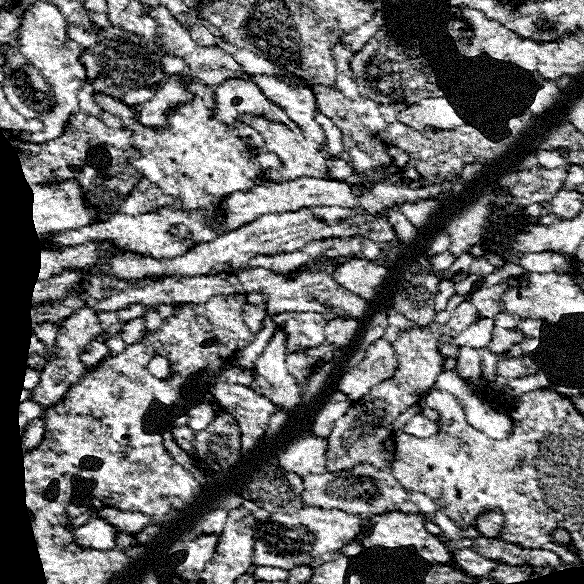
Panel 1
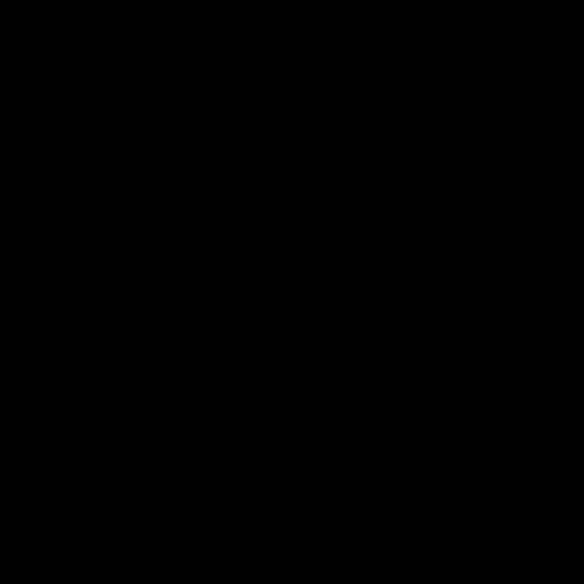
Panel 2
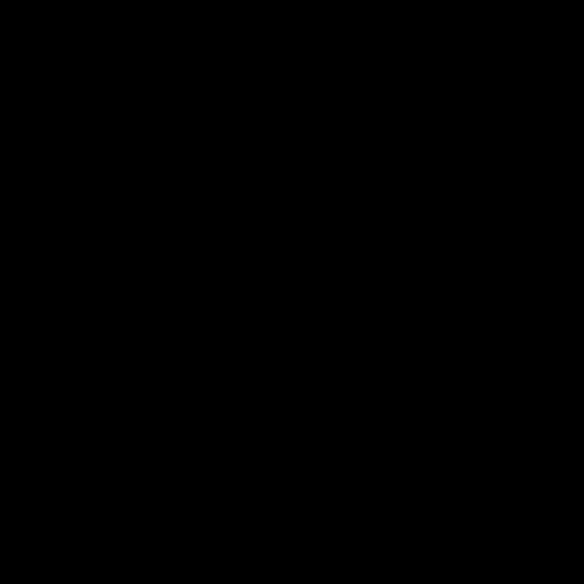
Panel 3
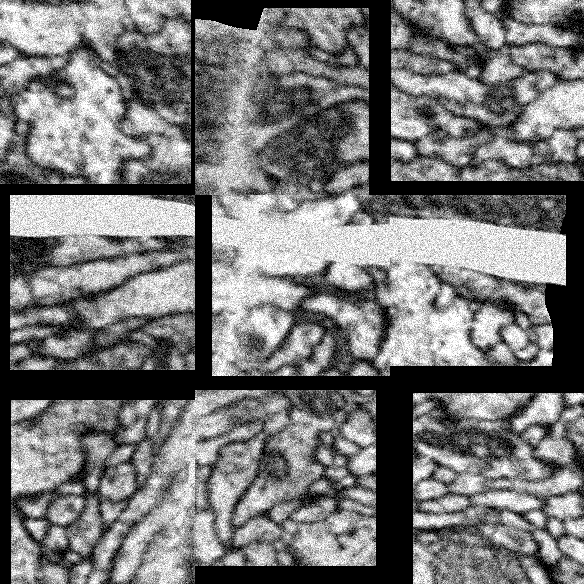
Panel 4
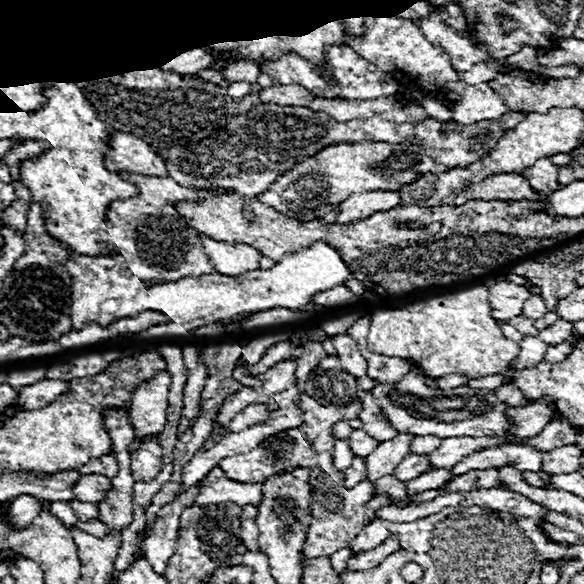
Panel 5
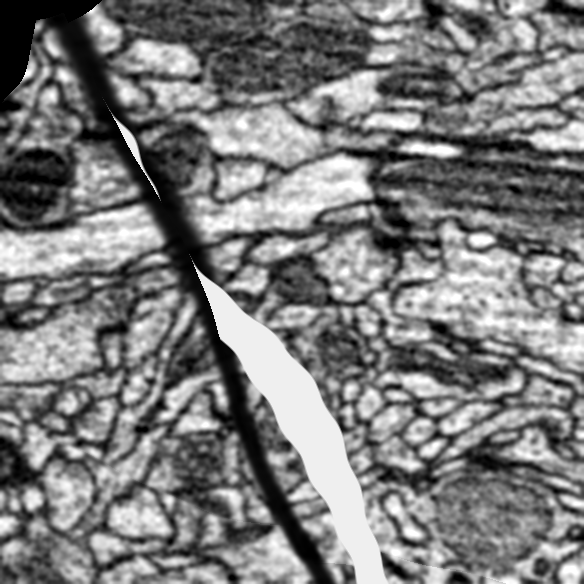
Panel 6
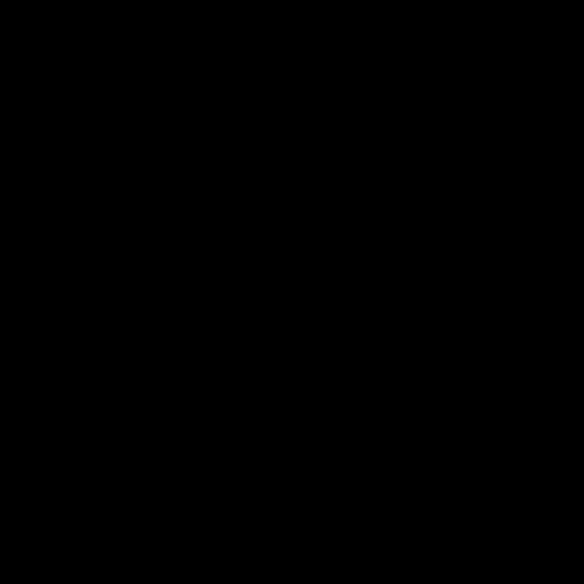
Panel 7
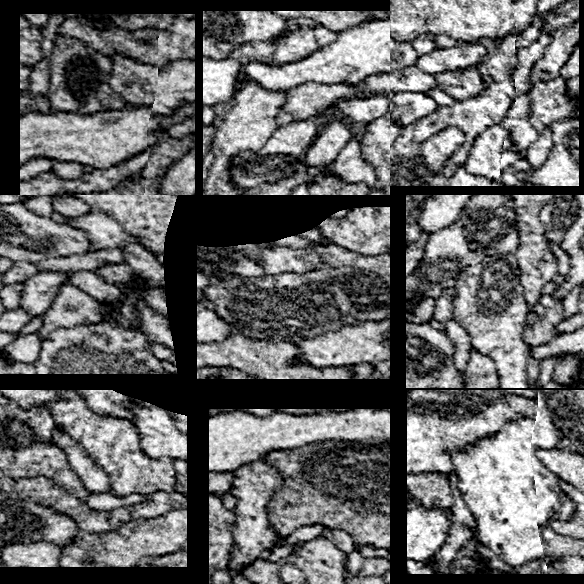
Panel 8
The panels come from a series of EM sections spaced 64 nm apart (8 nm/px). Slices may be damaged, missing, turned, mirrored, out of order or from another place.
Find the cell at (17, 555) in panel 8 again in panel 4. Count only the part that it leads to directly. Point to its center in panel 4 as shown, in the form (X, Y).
(361, 175)

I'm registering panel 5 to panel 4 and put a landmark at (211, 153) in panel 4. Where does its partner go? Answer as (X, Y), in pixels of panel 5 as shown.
(217, 171)

